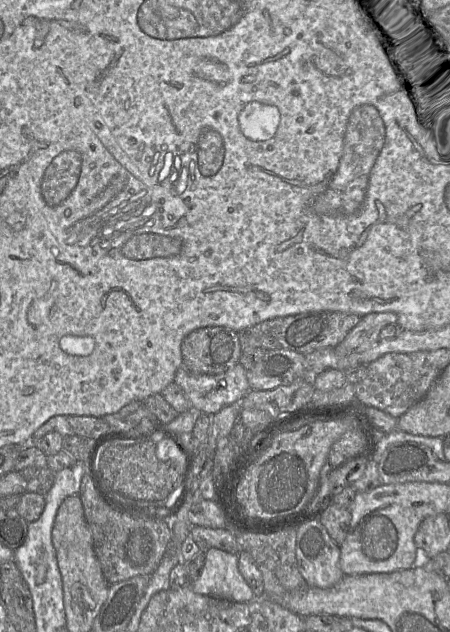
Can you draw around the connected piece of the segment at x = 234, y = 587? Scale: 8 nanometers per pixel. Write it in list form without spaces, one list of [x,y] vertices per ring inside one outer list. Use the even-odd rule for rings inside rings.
[[[218,548],[205,553],[205,564],[200,576],[190,583],[192,590],[201,595],[238,603],[255,600],[252,589],[238,568],[238,555]]]

